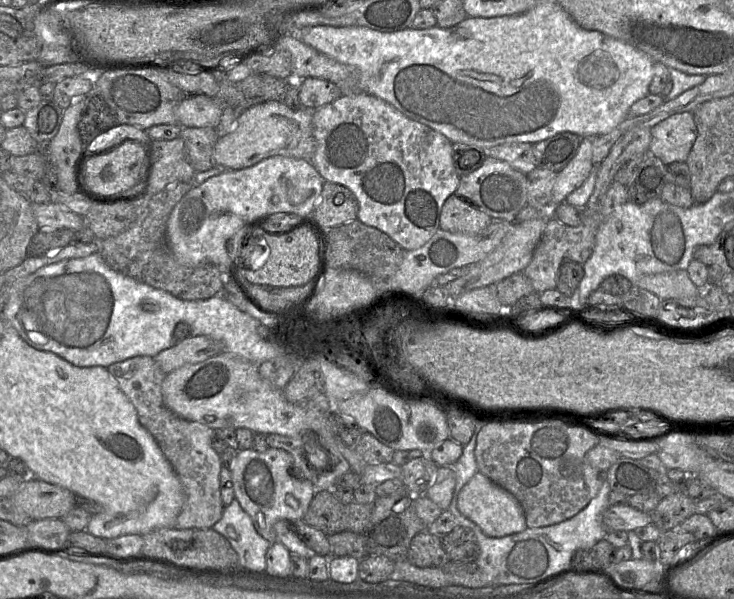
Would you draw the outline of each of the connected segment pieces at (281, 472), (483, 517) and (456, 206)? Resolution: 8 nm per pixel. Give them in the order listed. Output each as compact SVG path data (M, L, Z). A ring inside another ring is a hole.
M271 447L264 452L238 450L229 468L236 500L250 516L256 531L270 543L276 541L275 523L278 520L295 522L303 519L316 494L312 481L292 476L292 468L292 456L283 449Z
M479 471L460 490L457 498L460 512L489 537L501 538L526 530L527 524L519 501Z
M453 194L442 207L439 227L440 230L454 234L477 234L485 230L492 221L483 210Z

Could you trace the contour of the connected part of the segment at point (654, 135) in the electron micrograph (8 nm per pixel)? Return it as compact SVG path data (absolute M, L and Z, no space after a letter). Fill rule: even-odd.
M675 113L651 128L649 154L666 165L686 162L696 137L693 113Z

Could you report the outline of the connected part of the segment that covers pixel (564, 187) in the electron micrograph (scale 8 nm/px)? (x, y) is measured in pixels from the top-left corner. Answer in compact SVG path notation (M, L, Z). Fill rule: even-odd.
M583 137L576 155L556 175L552 190L552 207L565 203L566 197L583 184L594 170L592 161L592 143L594 137Z

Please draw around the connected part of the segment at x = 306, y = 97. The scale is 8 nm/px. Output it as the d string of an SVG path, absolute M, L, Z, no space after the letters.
M308 77L300 81L298 98L301 107L318 109L342 96L340 88L325 79Z

